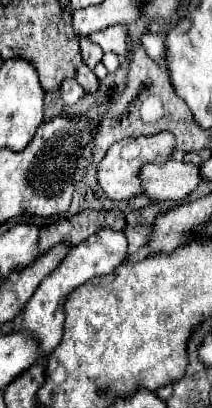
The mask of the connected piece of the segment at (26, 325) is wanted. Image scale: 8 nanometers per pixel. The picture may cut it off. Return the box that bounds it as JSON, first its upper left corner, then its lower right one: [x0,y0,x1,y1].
[17,227,127,353]

